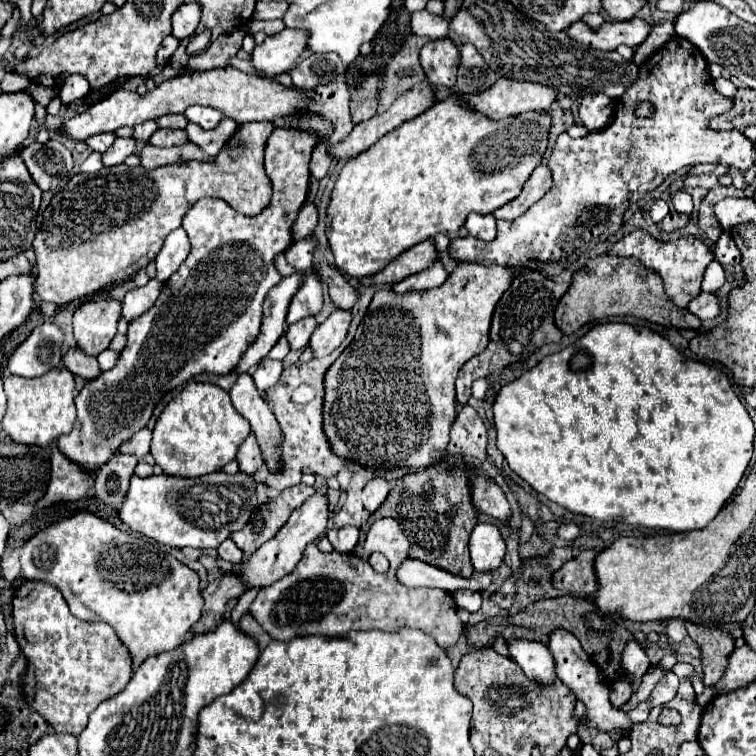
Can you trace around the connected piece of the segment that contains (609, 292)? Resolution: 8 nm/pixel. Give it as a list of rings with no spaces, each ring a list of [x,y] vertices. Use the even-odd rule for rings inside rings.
[[[603,255],[591,259],[585,265],[585,269],[573,273],[573,283],[555,309],[555,323],[563,333],[571,335],[585,323],[591,323],[593,319],[597,321],[601,317],[613,317],[613,315],[633,315],[665,327],[685,327],[685,329],[701,327],[701,321],[691,311],[679,309],[667,299],[663,291],[663,281],[657,273],[649,271],[637,259]]]

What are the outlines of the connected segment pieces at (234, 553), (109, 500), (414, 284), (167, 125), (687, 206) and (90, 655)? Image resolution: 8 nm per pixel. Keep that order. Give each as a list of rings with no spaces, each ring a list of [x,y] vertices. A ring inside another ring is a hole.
[[[225,539],[225,543],[221,543],[221,545],[217,547],[217,553],[219,553],[221,559],[225,559],[225,561],[229,561],[229,563],[233,563],[233,565],[237,565],[237,563],[243,561],[241,549],[239,549],[231,539]]]
[[[123,453],[113,455],[113,459],[109,459],[109,463],[101,467],[97,473],[97,479],[93,485],[95,497],[107,507],[119,509],[121,503],[125,501],[129,479],[133,477],[135,465],[137,465],[137,457],[133,455],[123,455]]]
[[[439,259],[429,271],[421,271],[417,275],[411,275],[409,279],[403,279],[401,283],[393,285],[395,293],[407,293],[407,291],[425,291],[425,289],[435,289],[447,279],[447,271],[441,267]]]
[[[169,113],[169,115],[163,115],[159,121],[159,127],[163,129],[185,129],[187,127],[187,117],[181,115],[181,113]]]
[[[677,191],[677,193],[671,197],[671,201],[673,201],[673,205],[675,205],[675,209],[677,209],[679,213],[691,215],[691,211],[693,211],[693,201],[691,201],[691,197],[689,197],[685,191]]]
[[[27,581],[21,589],[17,589],[13,597],[13,617],[15,617],[15,637],[21,651],[27,657],[27,675],[23,679],[23,695],[27,703],[49,721],[49,725],[59,733],[79,735],[89,715],[97,709],[97,705],[113,695],[117,695],[131,679],[131,659],[125,645],[117,639],[115,631],[105,623],[81,623],[73,619],[61,591],[57,587],[49,587],[45,583]]]

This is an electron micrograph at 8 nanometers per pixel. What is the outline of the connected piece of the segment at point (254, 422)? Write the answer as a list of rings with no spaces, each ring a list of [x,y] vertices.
[[[243,373],[235,381],[235,385],[229,391],[233,407],[237,413],[241,413],[249,423],[251,431],[257,435],[257,441],[263,451],[265,465],[269,473],[277,475],[281,473],[281,441],[283,441],[283,431],[265,403],[265,399],[259,395],[259,391],[253,387],[251,375]]]

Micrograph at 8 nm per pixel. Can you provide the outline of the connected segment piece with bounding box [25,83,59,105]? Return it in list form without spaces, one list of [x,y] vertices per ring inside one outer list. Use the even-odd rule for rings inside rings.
[[[31,83],[25,91],[29,91],[35,99],[35,103],[41,103],[41,105],[49,105],[51,99],[55,99],[59,95],[59,89],[53,89],[53,87],[43,87],[43,85],[35,85]]]

